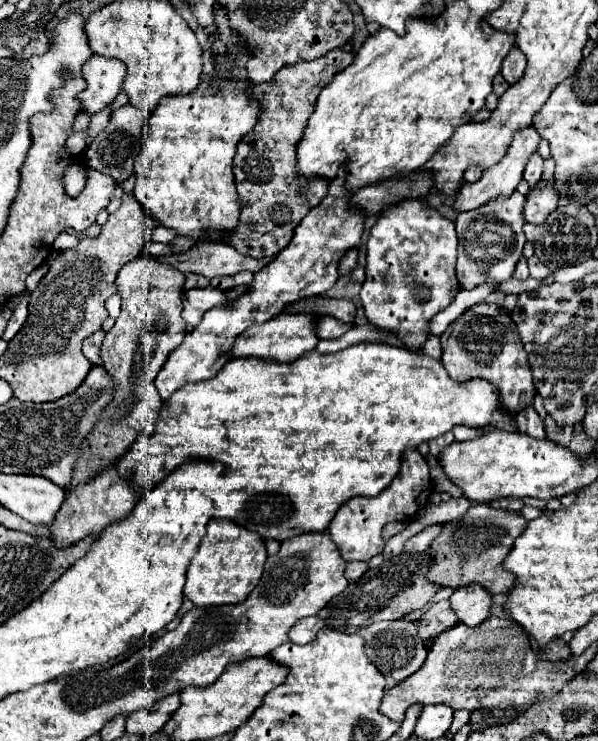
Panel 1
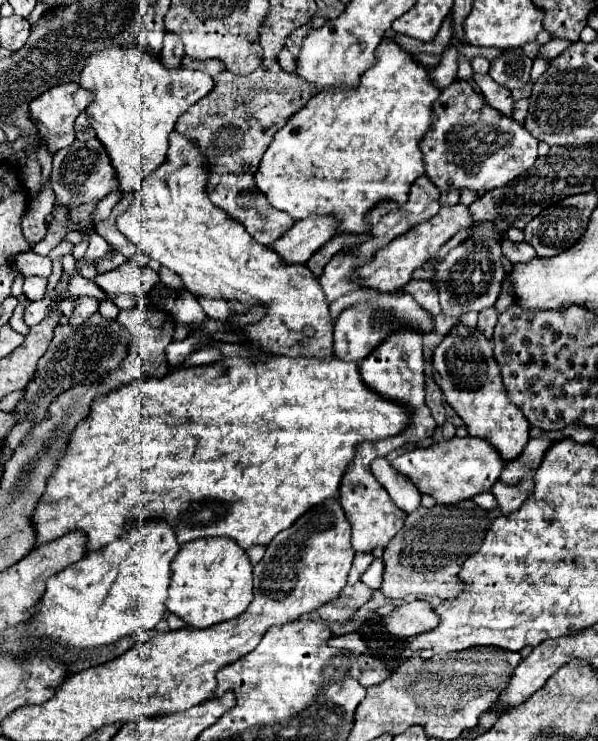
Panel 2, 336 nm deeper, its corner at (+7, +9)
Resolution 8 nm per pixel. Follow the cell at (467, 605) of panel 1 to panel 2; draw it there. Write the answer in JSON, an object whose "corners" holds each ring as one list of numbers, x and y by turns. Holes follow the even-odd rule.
{"corners":[[413,600,409,604,401,604,389,618,383,618,383,624,389,634,409,638,433,630,439,624,439,614,431,602]]}

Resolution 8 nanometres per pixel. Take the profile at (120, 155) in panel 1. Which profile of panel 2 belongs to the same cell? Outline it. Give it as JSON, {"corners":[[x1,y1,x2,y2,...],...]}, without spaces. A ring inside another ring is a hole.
{"corners":[[91,138,87,142,75,140,71,146,55,152,51,186,53,186,53,192,57,196,57,202,61,202,65,208,73,208,73,206,85,204,89,200,101,200,111,190,119,188,117,172,111,164,111,158,105,152,105,146,97,138]]}

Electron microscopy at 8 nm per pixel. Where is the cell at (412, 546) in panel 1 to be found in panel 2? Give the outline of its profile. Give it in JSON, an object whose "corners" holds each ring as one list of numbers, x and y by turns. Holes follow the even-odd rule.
{"corners":[[375,558,373,564,363,572,361,580,369,586,369,588,379,588,381,582,383,582,383,560,381,558]]}

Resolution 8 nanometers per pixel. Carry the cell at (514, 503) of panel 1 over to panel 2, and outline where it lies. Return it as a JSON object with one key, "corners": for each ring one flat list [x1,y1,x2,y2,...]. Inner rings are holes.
{"corners":[[513,460,513,462,507,462,505,470,501,472,501,482,503,484,517,484,521,478,525,476,525,466,521,464,521,460]]}

